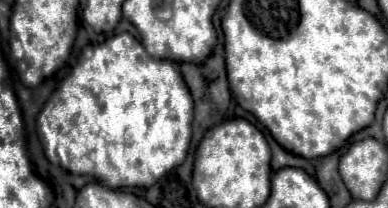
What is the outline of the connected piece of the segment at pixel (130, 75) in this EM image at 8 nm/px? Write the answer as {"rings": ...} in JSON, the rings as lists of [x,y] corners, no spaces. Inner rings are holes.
{"rings":[[[121,32],[107,38],[103,44],[89,44],[81,50],[69,76],[39,112],[37,130],[51,164],[71,174],[89,174],[109,188],[149,188],[169,170],[183,164],[191,142],[191,122],[193,96],[177,66],[169,60],[149,56],[139,40],[129,32]]]}

